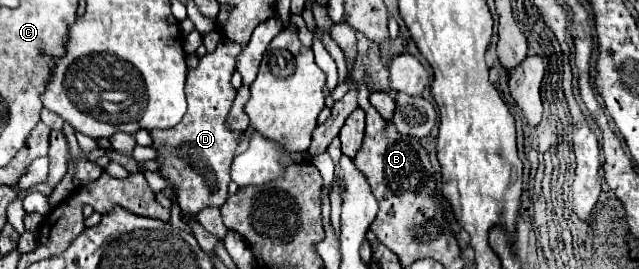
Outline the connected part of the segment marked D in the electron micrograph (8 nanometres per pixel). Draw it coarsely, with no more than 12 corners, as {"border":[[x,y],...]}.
{"border":[[242,45],[188,71],[188,111],[152,131],[184,213],[220,207],[240,137],[224,121]]}

